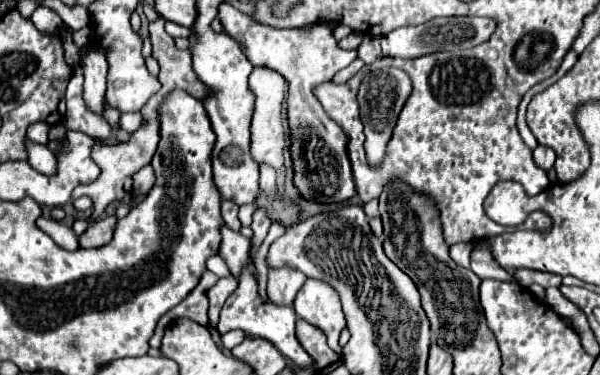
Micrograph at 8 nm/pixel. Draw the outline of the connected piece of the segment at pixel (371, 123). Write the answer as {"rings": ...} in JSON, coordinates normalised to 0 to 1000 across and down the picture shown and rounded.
{"rings":[[[663,181],[627,187],[627,192],[610,197],[610,208],[603,213],[600,245],[597,245],[597,277],[600,277],[600,315],[607,331],[607,357],[610,357],[607,395],[610,395],[610,421],[613,421],[617,448],[630,448],[637,427],[643,421],[643,384],[650,379],[663,304],[677,261],[683,256],[683,245],[687,245],[687,219],[680,197]]]}

